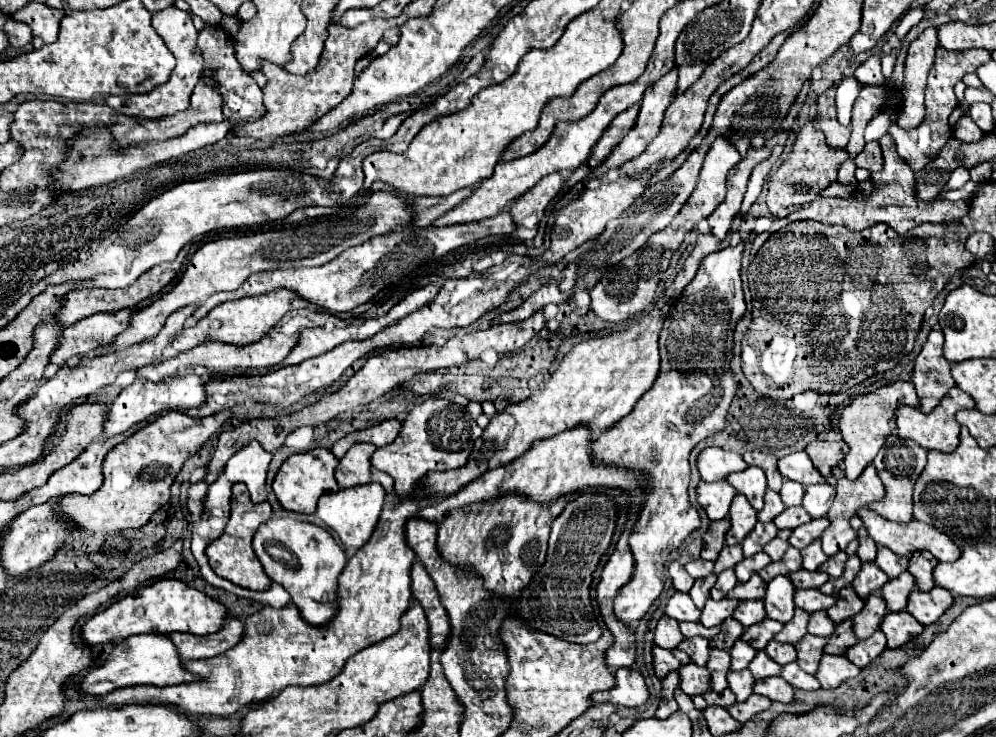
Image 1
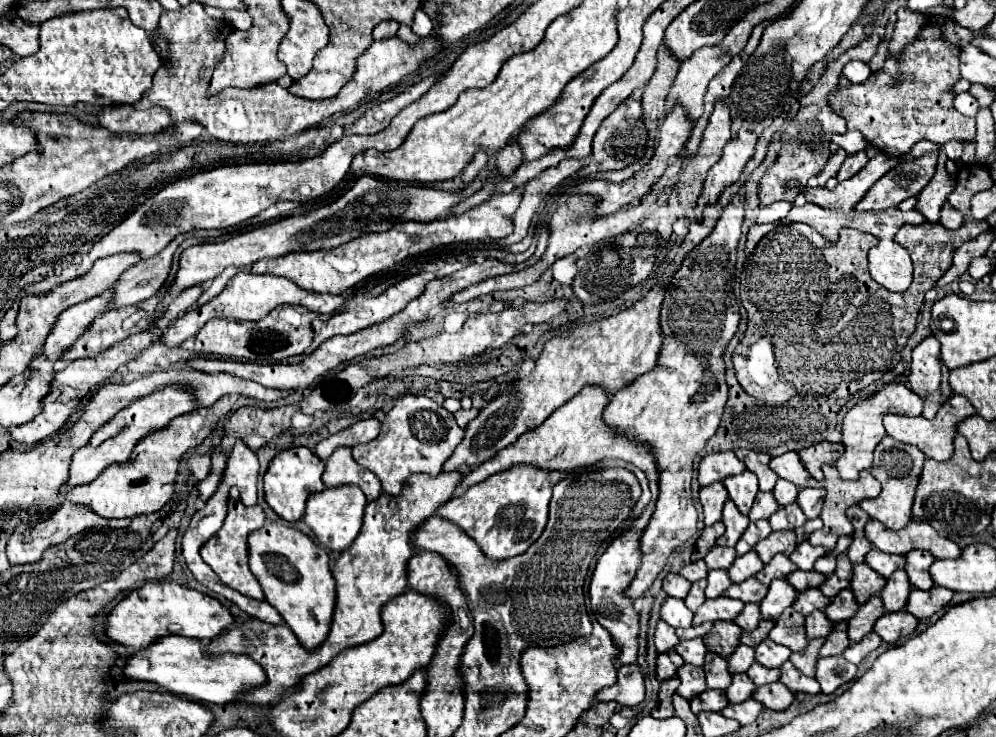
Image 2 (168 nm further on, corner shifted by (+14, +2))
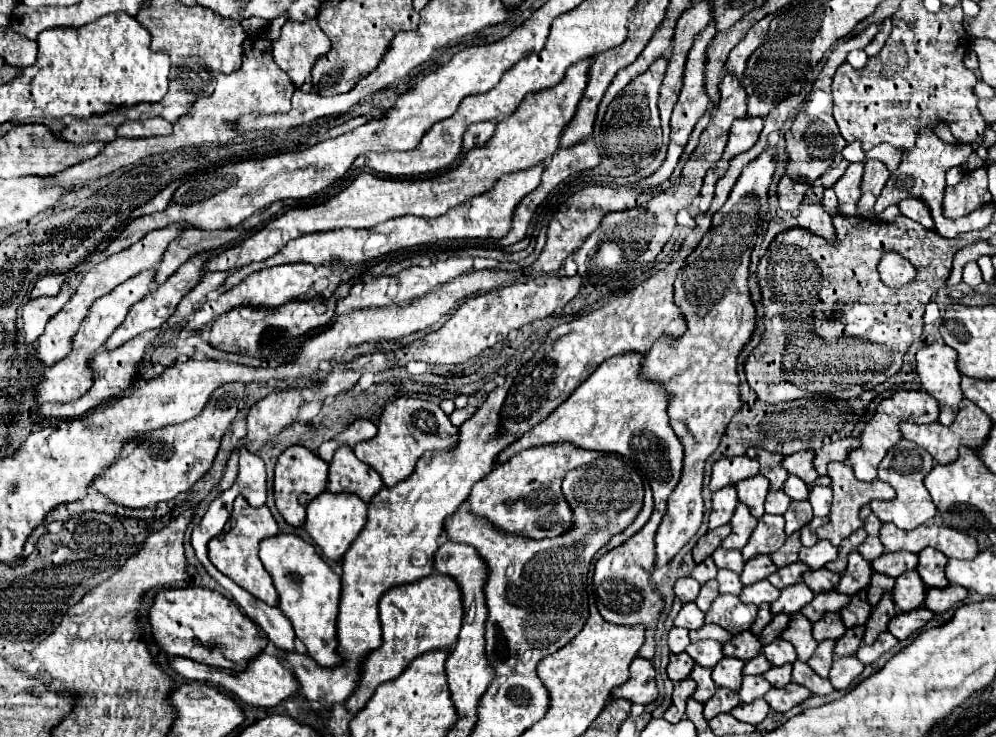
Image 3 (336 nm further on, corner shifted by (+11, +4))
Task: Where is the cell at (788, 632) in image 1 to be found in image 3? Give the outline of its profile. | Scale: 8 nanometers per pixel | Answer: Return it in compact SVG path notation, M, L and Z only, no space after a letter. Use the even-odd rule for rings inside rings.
M795 613L795 615L791 615L791 623L789 623L789 627L783 631L783 635L781 635L785 641L789 641L789 643L793 643L793 647L795 647L795 651L797 651L797 657L799 657L799 661L809 661L811 659L811 655L815 653L815 649L817 649L817 641L813 639L813 635L811 635L811 621L805 617L805 615L801 615L801 613Z

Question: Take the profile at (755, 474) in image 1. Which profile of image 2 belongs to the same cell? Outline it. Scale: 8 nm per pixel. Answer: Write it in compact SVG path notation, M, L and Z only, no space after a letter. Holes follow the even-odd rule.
M744 471L740 475L732 475L722 481L728 489L730 499L736 503L736 507L746 515L754 503L754 497L758 493L758 479L754 473Z

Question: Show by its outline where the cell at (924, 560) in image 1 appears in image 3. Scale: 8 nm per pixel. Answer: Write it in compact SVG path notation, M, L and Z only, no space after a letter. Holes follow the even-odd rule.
M927 547L919 553L917 573L921 575L925 585L931 583L929 587L947 587L949 581L945 577L945 565L947 565L947 557L943 553L939 553L937 549Z

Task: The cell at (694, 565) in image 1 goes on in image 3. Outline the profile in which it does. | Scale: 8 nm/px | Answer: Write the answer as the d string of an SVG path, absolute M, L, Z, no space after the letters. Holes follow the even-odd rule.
M711 557L705 559L703 563L699 563L699 565L693 569L693 573L691 573L691 577L697 579L699 583L705 583L707 579L715 579L715 575L717 575L717 567L715 567L715 563L713 563Z

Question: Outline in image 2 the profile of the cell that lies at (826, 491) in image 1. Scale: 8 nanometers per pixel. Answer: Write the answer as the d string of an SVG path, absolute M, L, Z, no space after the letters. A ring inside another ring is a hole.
M806 487L806 489L800 489L796 503L800 505L802 513L804 513L808 519L814 519L814 517L820 515L824 495L826 495L824 489L810 489L810 487Z

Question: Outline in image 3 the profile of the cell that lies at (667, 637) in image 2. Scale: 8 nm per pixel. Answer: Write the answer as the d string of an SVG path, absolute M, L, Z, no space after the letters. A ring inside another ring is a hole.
M673 627L669 631L669 649L673 653L681 653L685 651L685 647L691 643L689 639L689 631L687 629L679 629L679 627Z

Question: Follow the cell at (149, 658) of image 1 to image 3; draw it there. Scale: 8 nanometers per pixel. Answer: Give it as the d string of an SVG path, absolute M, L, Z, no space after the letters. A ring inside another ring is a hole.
M261 653L259 657L255 657L247 669L243 673L235 673L235 671L227 671L227 669L217 669L217 667L209 667L185 657L171 657L169 659L169 667L179 673L181 677L189 679L189 681L201 681L207 685L219 685L225 691L233 693L235 697L239 697L239 701L247 703L247 705L255 705L255 707L277 707L281 701L295 697L299 693L299 683L293 675L293 671L285 665L285 661L277 655L267 655Z

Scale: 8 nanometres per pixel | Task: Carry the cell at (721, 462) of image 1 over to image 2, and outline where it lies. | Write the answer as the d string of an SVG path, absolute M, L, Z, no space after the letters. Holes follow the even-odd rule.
M732 451L710 453L702 457L698 465L698 483L710 485L714 481L722 481L728 475L738 475L742 471L746 471L746 465Z

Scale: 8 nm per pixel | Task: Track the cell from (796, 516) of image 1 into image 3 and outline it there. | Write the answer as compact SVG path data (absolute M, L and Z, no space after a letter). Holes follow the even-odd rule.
M793 501L789 511L785 513L785 533L791 535L795 531L799 531L803 525L807 525L809 521L813 519L813 511L811 511L811 505L809 501Z

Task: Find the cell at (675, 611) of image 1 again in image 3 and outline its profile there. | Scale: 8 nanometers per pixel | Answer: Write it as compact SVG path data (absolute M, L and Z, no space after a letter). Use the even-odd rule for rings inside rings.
M685 603L679 615L675 617L675 627L685 627L685 629L699 629L705 623L705 613L699 611L695 603Z

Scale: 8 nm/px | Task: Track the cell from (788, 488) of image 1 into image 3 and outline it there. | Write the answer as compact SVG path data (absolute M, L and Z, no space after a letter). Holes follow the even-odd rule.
M789 475L789 479L783 485L783 491L795 501L803 501L799 497L809 497L809 487L797 475Z

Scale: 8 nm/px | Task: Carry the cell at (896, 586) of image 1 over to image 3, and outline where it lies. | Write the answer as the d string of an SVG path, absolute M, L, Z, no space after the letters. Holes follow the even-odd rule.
M907 571L897 577L897 585L893 589L893 599L901 611L911 611L923 607L927 593L927 585L917 571Z

